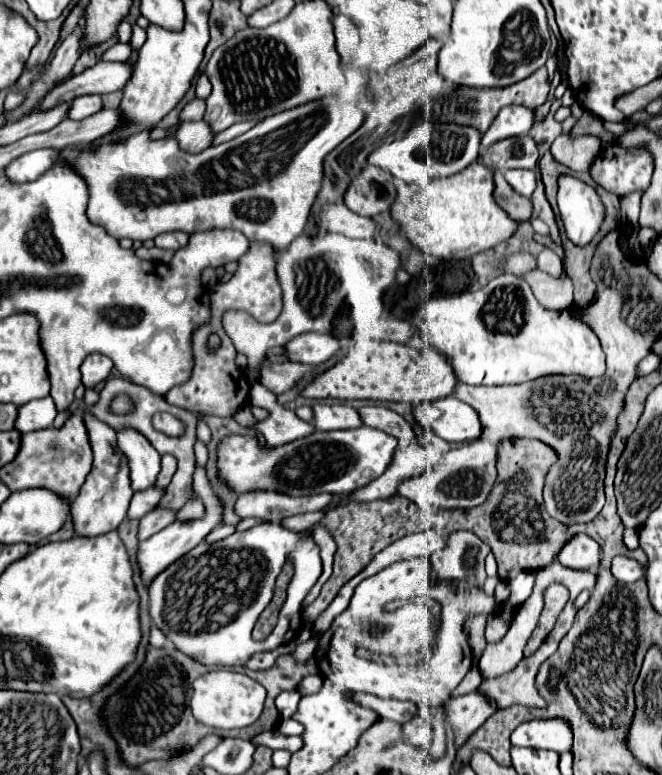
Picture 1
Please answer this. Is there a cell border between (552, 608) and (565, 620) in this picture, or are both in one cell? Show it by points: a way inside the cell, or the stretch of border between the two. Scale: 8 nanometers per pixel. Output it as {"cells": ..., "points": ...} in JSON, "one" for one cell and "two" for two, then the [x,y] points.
{"cells":"two","points":[[524,657],[530,658],[537,652],[545,638],[555,628],[559,614],[561,614],[563,608],[569,602]]}

